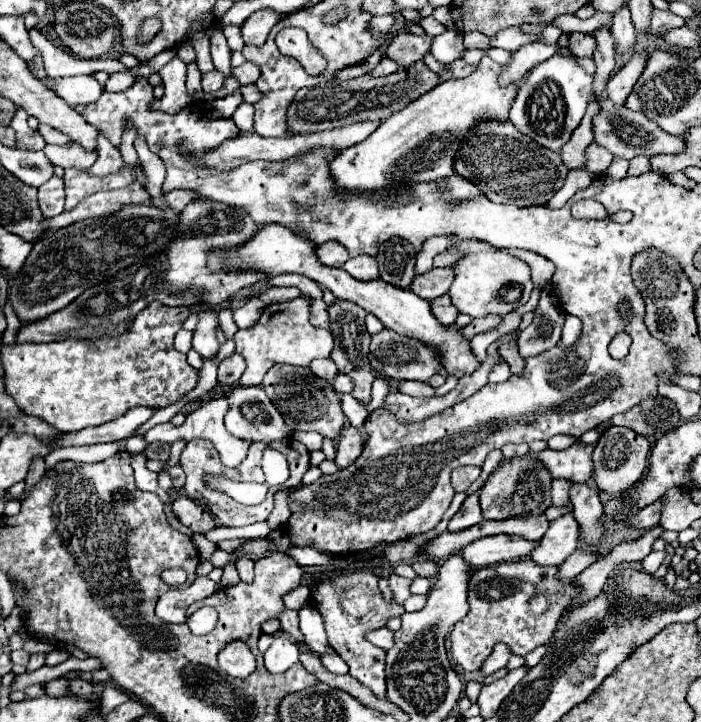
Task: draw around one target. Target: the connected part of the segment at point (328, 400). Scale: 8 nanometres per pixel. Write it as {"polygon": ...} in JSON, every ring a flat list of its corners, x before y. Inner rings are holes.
{"polygon":[[273,365,263,379,263,389,293,431,317,431,323,437,335,441,349,423,341,409,339,393,327,381,315,377,309,367]]}

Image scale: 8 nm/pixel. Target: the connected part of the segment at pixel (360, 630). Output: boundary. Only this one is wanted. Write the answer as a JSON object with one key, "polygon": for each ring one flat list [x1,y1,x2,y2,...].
{"polygon":[[353,572,339,573,334,579,330,579,328,574,322,575,319,583,315,583,315,591,311,595,313,597,311,605,321,613,323,621,325,621,325,631,327,631,329,643,347,661,349,675,355,677,357,681,361,681,363,685,367,685,377,697,385,699,385,651,375,647,375,645,371,645,365,639,365,631,385,627,391,617,401,617,405,613,405,609,395,599,391,599,391,601,383,599,383,607,377,607,377,611,373,611,369,615,369,619,351,621,349,615,343,615,341,605,339,605,339,591,343,591,343,587,347,585,347,579,349,579,351,573]]}

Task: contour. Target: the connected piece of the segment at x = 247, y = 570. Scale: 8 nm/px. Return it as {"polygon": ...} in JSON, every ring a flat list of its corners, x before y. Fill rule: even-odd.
{"polygon":[[239,559,237,561,237,571,239,571,243,583,251,583,253,581,253,561,251,559]]}

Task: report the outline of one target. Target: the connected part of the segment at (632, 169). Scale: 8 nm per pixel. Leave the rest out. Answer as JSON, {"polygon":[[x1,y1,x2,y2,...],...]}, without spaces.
{"polygon":[[633,157,629,163,629,175,643,175,649,169,651,169,649,157]]}

